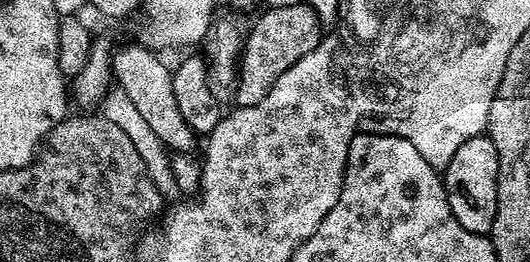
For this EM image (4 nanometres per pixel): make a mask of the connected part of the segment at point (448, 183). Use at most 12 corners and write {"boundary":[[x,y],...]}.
{"boundary":[[464,140],[444,167],[452,216],[489,235],[498,203],[496,144]]}

